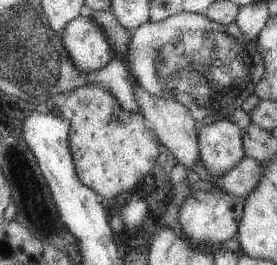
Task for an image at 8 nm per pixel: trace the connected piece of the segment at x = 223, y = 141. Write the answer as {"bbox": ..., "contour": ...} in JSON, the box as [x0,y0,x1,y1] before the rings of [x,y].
{"bbox":[198,118,245,178],"contour":[[[227,118],[203,126],[198,131],[198,143],[200,160],[213,178],[232,171],[245,154],[241,128]]]}

